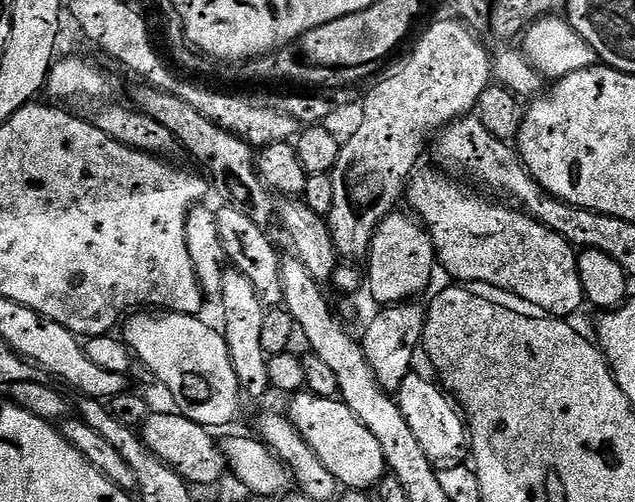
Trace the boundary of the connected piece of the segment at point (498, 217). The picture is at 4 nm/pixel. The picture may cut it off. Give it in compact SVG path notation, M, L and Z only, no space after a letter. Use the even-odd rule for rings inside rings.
M442 171L434 172L416 172L405 190L405 201L406 204L411 204L410 212L418 218L435 244L435 256L442 272L444 269L449 276L456 277L459 280L456 282L459 283L476 281L479 285L504 289L505 292L536 305L539 308L536 310L556 319L574 318L574 313L579 308L584 308L585 298L577 271L579 259L574 245L522 209L510 204L498 205L495 201L486 201L485 198L470 193L463 186L466 184L460 183L456 178Z

